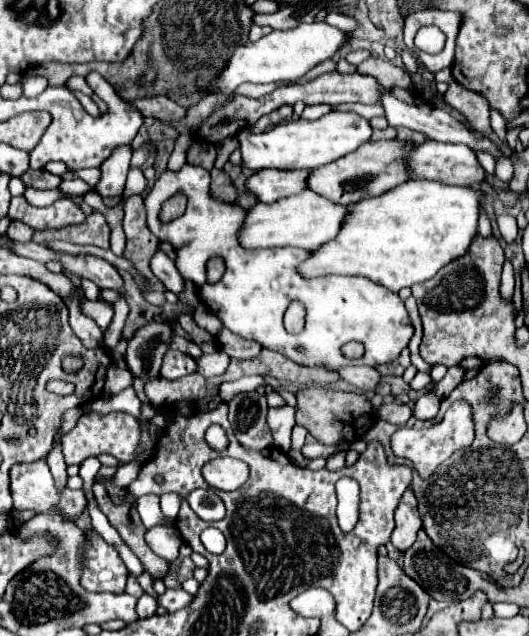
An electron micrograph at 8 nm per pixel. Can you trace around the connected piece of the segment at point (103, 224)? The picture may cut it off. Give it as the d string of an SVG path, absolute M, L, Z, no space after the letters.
M93 210L82 226L68 226L62 230L36 230L32 242L46 244L50 240L66 240L72 244L92 244L98 248L110 248L110 226L102 212Z

